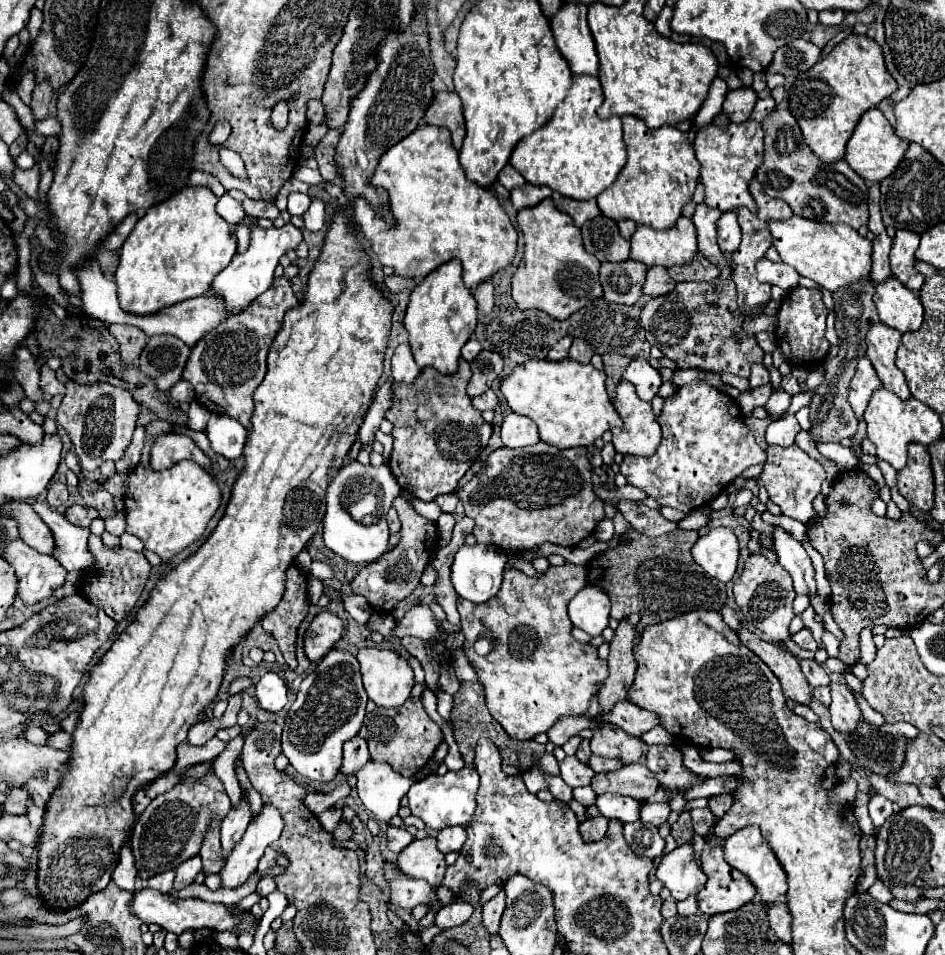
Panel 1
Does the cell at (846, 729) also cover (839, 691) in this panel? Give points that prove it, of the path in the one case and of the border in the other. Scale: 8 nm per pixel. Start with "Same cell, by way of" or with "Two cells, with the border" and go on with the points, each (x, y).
Same cell, by way of (839, 722)

